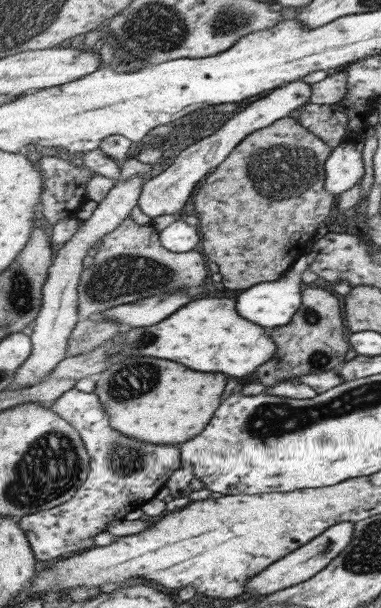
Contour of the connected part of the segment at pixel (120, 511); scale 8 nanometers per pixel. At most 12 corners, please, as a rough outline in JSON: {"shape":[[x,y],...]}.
{"shape":[[94,391],[51,409],[92,459],[68,502],[19,520],[36,558],[94,548],[181,467],[179,444],[117,431]]}

